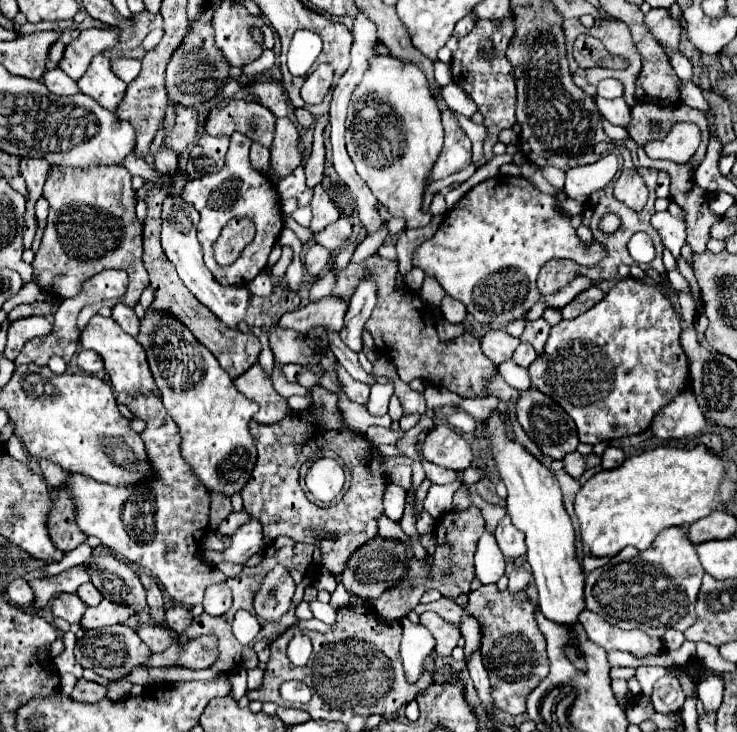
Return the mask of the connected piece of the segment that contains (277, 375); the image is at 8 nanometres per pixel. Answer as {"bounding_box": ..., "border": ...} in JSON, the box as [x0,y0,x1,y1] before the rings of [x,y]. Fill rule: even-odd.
{"bounding_box":[271,366,310,398],"border":[[[278,366],[273,369],[271,377],[274,389],[284,398],[289,398],[291,395],[310,396],[309,391],[303,386],[295,383],[289,383]]]}

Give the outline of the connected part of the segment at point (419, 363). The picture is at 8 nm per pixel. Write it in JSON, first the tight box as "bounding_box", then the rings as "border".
{"bounding_box":[332,254,496,398],"border":[[[374,254],[362,264],[348,264],[346,270],[338,274],[338,282],[332,294],[350,300],[354,292],[354,284],[358,284],[366,268],[370,268],[376,274],[376,284],[378,284],[378,302],[372,316],[366,322],[366,330],[374,338],[378,356],[392,360],[398,368],[398,376],[404,382],[420,378],[438,386],[446,386],[450,392],[456,392],[464,398],[488,398],[490,396],[488,386],[496,376],[496,366],[480,350],[478,338],[466,332],[456,340],[442,344],[434,328],[432,308],[426,306],[420,296],[414,296],[414,292],[404,292],[404,294],[396,292],[396,274],[398,274],[396,262],[390,262]]]}

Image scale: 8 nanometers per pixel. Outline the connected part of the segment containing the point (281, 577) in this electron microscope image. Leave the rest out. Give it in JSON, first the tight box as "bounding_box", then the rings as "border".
{"bounding_box":[254,564,294,622],"border":[[[278,564],[278,568],[272,568],[268,576],[262,580],[260,590],[254,596],[254,610],[260,620],[276,622],[282,618],[282,614],[288,612],[290,600],[294,594],[294,580],[288,576],[288,570]]]}

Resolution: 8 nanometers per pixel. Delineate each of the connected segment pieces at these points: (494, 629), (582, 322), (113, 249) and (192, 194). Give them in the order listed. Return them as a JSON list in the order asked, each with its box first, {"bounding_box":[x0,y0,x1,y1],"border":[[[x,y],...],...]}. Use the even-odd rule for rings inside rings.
[{"bounding_box":[468,584,548,716],"border":[[[488,584],[474,590],[468,604],[468,612],[478,616],[486,626],[482,636],[482,662],[490,678],[494,704],[514,716],[526,712],[526,696],[548,676],[546,640],[534,620],[536,602],[536,586],[508,594],[508,590],[500,592],[494,584]]]},{"bounding_box":[528,278,690,444],"border":[[[634,278],[620,280],[602,302],[574,320],[562,320],[550,330],[544,352],[528,366],[532,386],[556,400],[576,422],[578,438],[586,444],[610,442],[650,428],[660,408],[690,388],[690,372],[680,348],[680,318],[664,290]]]},{"bounding_box":[32,164,148,308],"border":[[[120,164],[98,166],[98,168],[88,168],[88,170],[50,166],[42,196],[50,202],[50,214],[48,214],[48,226],[42,236],[42,246],[36,252],[36,258],[32,262],[32,268],[34,268],[32,282],[36,282],[44,292],[52,296],[72,298],[80,294],[84,280],[88,280],[90,276],[108,268],[124,270],[130,276],[130,288],[126,292],[124,302],[130,308],[134,308],[136,302],[140,300],[140,294],[148,286],[148,274],[142,262],[142,224],[136,218],[136,210],[134,210],[138,202],[138,194],[132,188],[130,172]]]},{"bounding_box":[184,132,284,286],"border":[[[234,132],[230,136],[230,148],[226,156],[226,164],[220,172],[212,176],[204,176],[198,180],[188,180],[184,186],[184,202],[192,204],[200,212],[200,224],[198,224],[198,242],[202,244],[204,250],[204,262],[208,270],[214,274],[214,278],[228,286],[246,286],[254,276],[258,276],[266,262],[272,246],[278,242],[280,232],[284,228],[282,220],[282,206],[280,206],[280,196],[276,192],[276,186],[264,176],[262,172],[254,170],[250,164],[250,147],[252,140],[240,132]],[[232,218],[250,218],[256,226],[256,236],[254,240],[242,250],[240,258],[234,262],[234,266],[218,266],[214,262],[214,256],[210,252],[210,246],[214,242],[214,236],[220,236],[220,230],[232,220]]]}]

